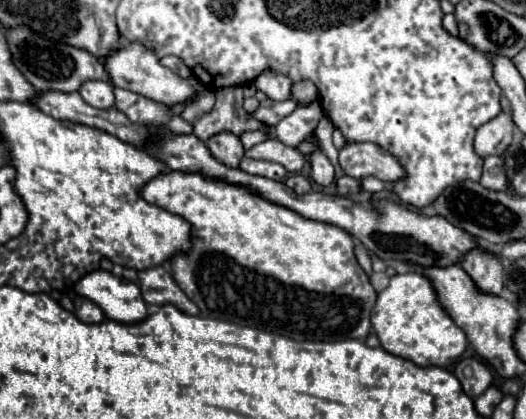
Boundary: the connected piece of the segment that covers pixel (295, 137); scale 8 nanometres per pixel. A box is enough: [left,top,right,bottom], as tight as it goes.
[275,101,323,147]

